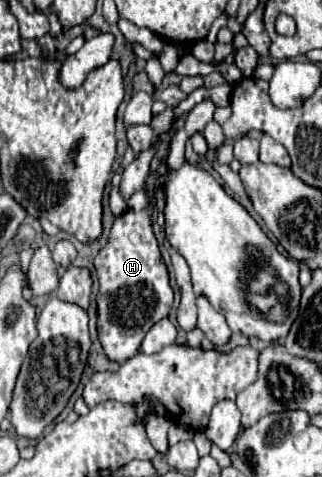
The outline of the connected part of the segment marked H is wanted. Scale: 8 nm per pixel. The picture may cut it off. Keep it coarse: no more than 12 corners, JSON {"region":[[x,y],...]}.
{"region":[[125,211],[95,255],[109,361],[139,353],[173,305],[147,211]]}

